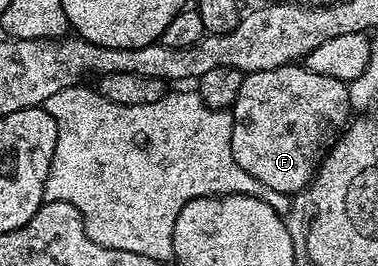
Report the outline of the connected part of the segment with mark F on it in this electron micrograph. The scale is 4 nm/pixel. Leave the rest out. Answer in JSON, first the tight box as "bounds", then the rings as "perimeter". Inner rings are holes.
{"bounds":[231,64,352,195],"perimeter":[[[302,64],[282,65],[273,71],[257,71],[244,76],[233,106],[231,150],[241,171],[249,171],[263,189],[296,195],[307,189],[332,145],[352,120],[348,82],[329,75],[317,75]]]}

